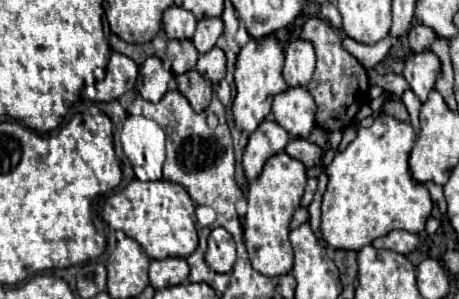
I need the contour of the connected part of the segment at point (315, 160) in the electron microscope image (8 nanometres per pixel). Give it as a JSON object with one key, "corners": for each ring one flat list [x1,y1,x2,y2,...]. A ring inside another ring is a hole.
{"corners":[[293,138,293,140,287,144,285,152,287,152,291,158,295,158,295,160,303,162,307,168,321,166,323,150,321,150,317,144,311,144,309,140,303,140,303,138]]}

